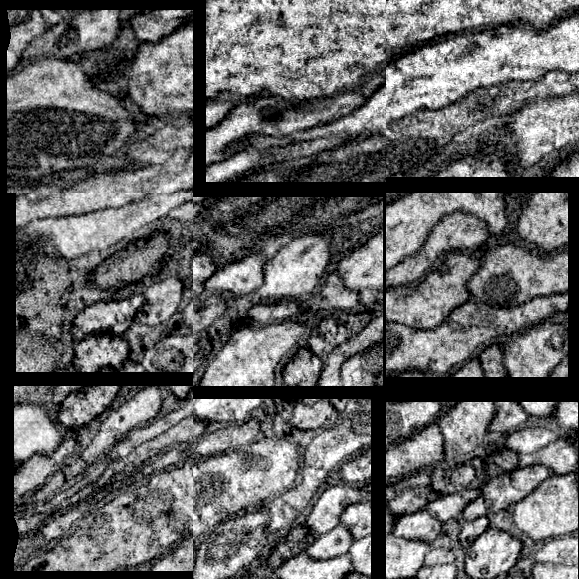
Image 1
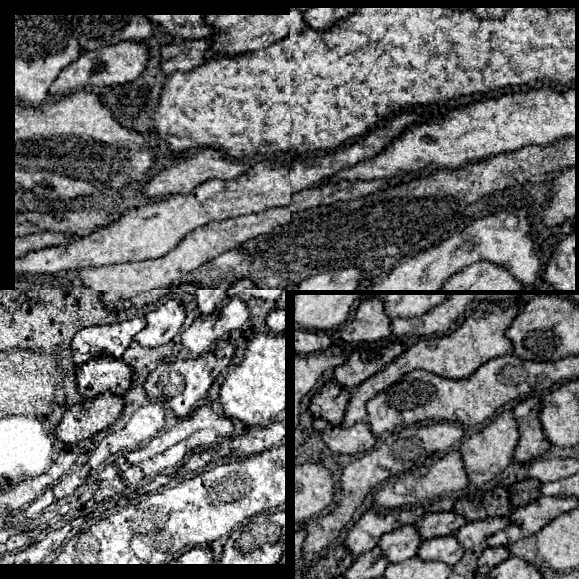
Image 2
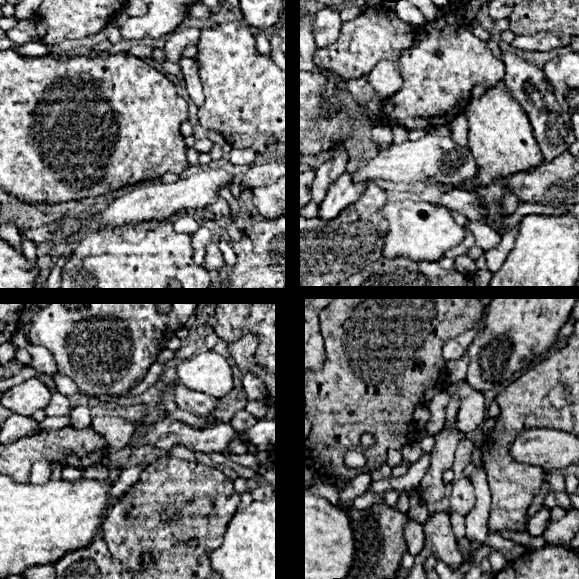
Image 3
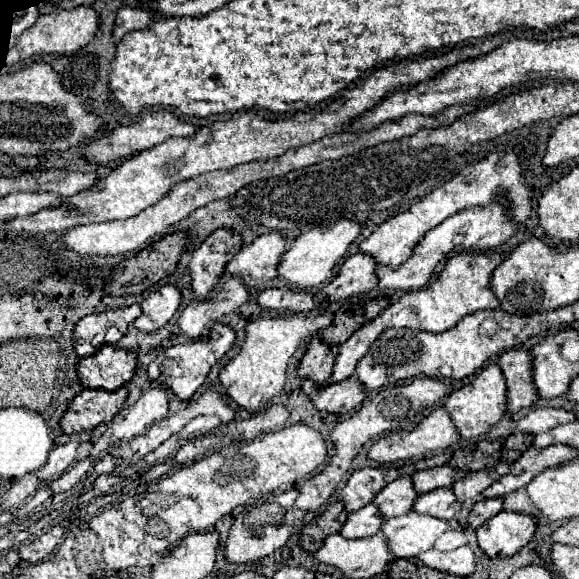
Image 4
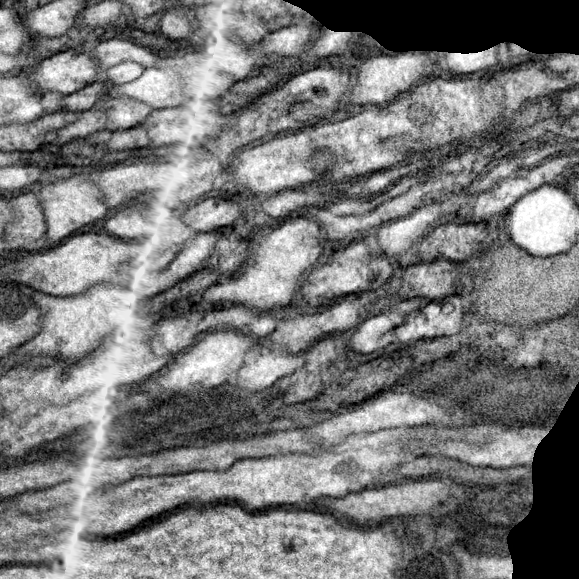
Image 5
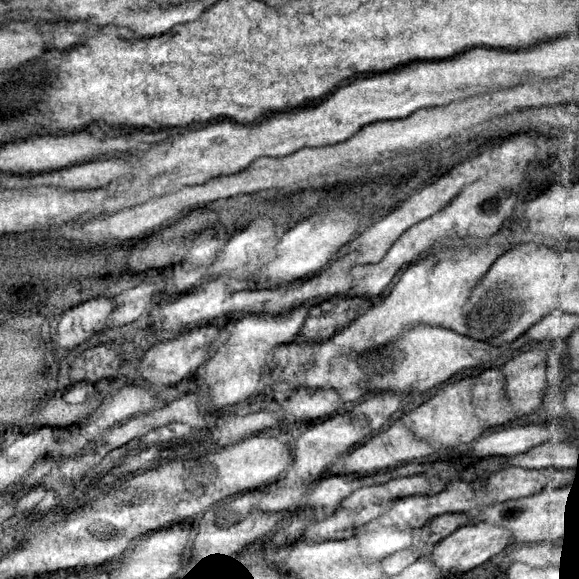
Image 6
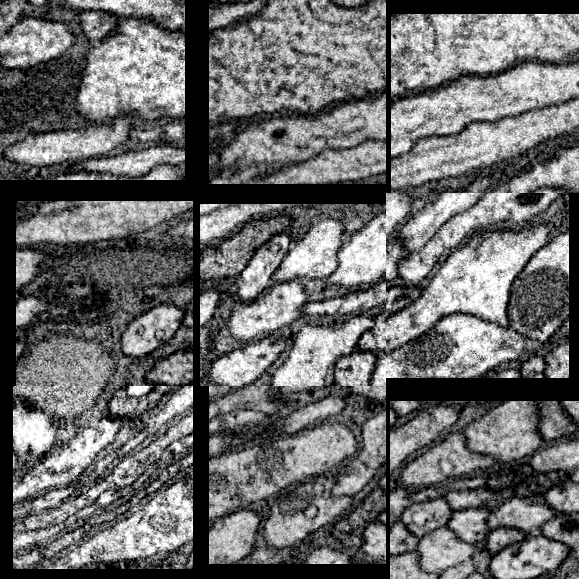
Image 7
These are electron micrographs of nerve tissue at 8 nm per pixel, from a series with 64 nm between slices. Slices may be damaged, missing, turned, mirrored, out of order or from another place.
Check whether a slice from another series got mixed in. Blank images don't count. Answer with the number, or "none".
3

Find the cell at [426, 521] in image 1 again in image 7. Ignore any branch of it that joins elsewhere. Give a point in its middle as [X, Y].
[470, 525]

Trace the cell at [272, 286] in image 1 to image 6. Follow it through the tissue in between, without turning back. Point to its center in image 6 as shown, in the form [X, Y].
[304, 250]

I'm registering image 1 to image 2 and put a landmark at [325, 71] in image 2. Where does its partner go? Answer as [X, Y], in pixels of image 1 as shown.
[315, 19]

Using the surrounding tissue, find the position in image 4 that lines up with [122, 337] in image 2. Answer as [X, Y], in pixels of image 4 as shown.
[112, 327]

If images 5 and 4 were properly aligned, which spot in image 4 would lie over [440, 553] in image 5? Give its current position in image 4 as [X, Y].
[65, 97]

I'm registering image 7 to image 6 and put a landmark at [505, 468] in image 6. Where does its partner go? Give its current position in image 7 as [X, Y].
[557, 483]

